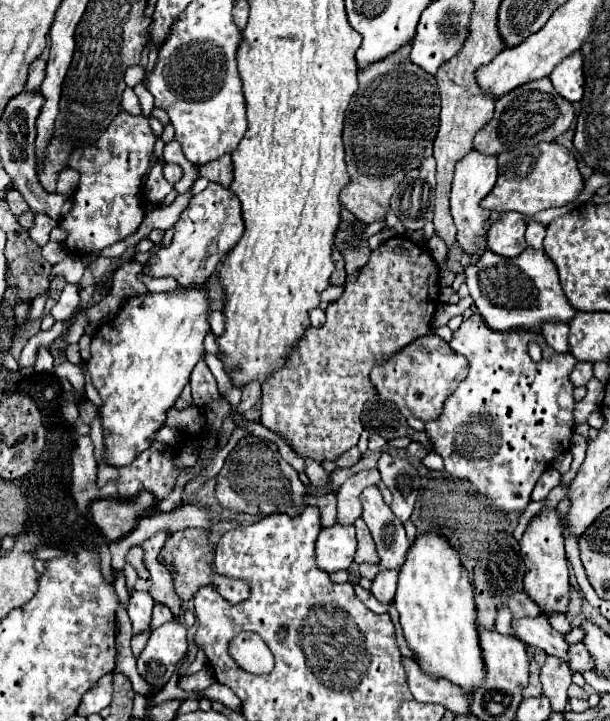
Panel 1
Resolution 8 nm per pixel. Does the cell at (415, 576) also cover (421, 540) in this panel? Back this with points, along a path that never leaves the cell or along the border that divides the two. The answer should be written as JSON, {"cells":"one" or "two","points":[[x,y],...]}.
{"cells":"one","points":[[419,559]]}

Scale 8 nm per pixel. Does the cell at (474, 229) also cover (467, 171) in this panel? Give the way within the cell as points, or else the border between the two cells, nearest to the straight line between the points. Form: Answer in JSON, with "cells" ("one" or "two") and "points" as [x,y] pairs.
{"cells":"one","points":[[471,200]]}

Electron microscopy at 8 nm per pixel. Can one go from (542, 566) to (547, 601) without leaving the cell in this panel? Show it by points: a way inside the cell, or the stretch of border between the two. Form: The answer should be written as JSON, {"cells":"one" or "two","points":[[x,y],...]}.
{"cells":"one","points":[[545,600]]}

